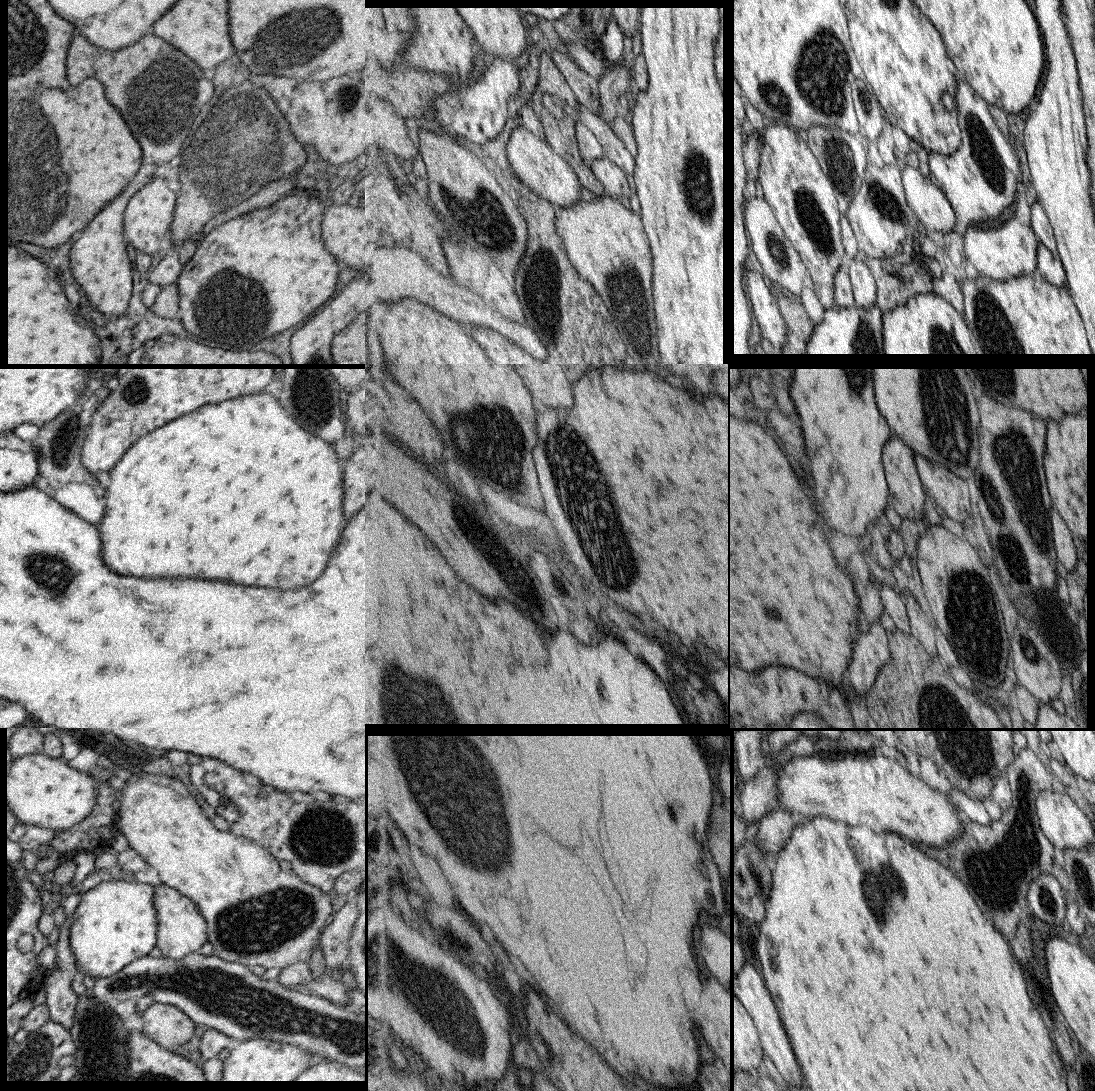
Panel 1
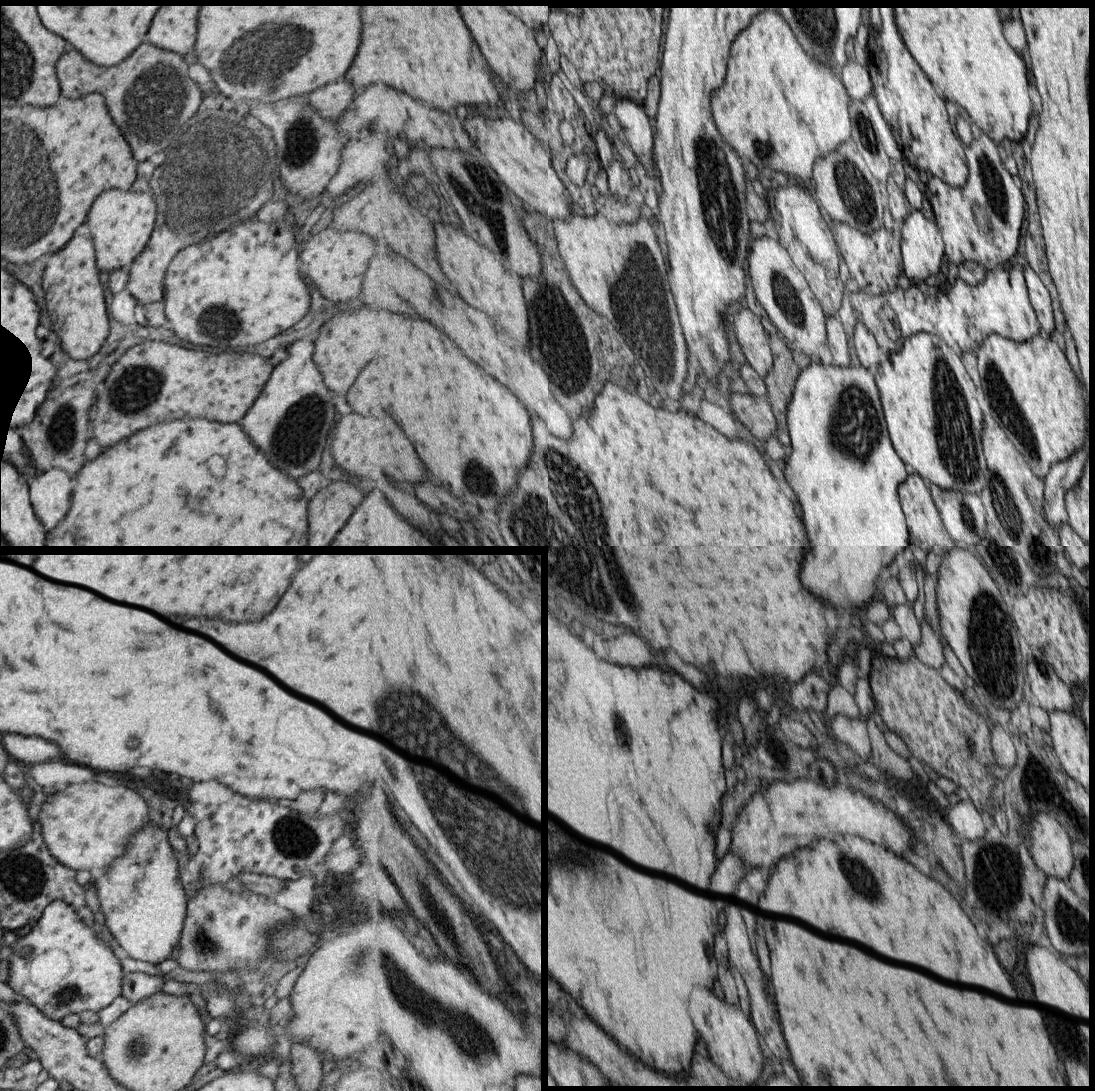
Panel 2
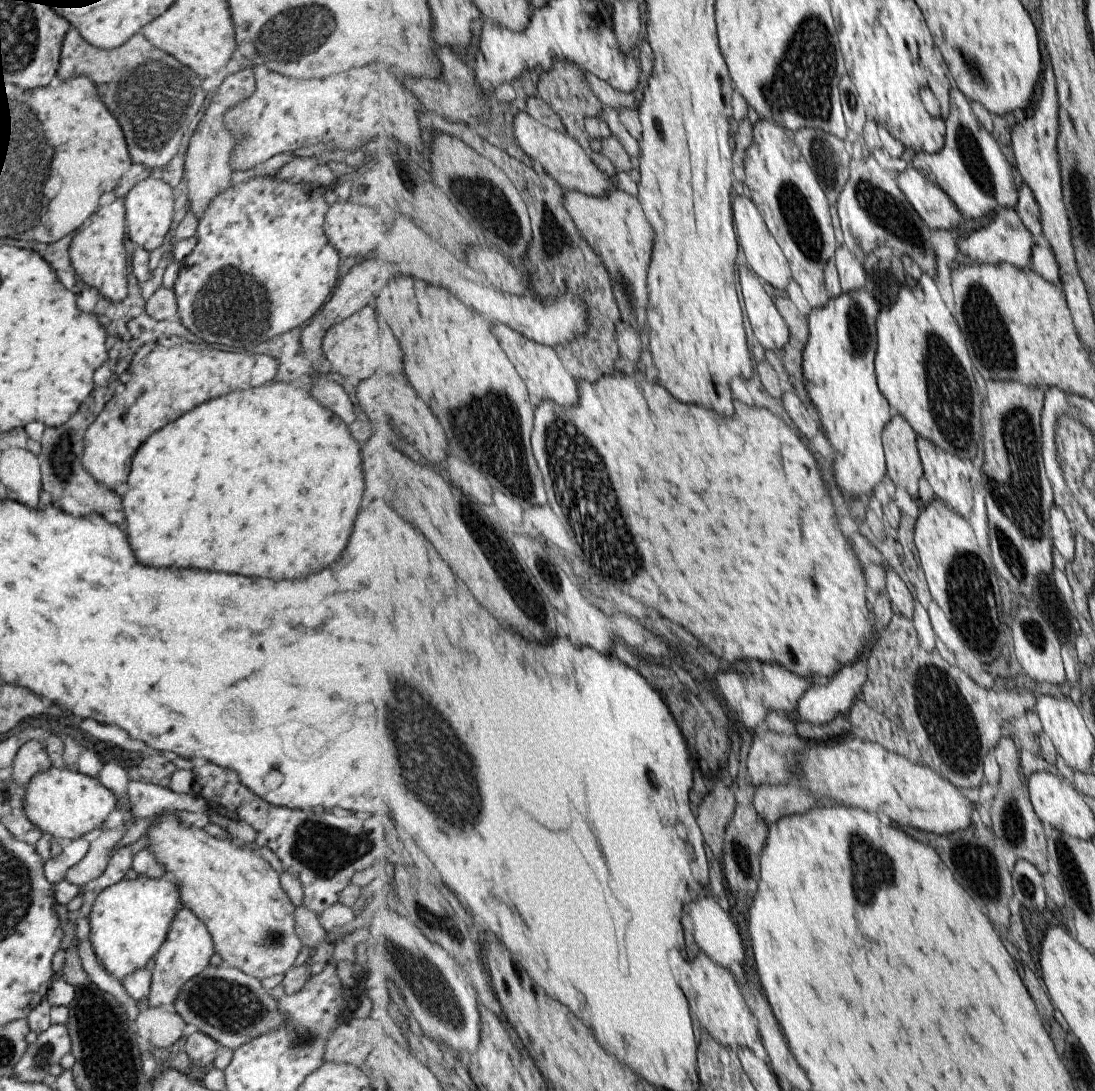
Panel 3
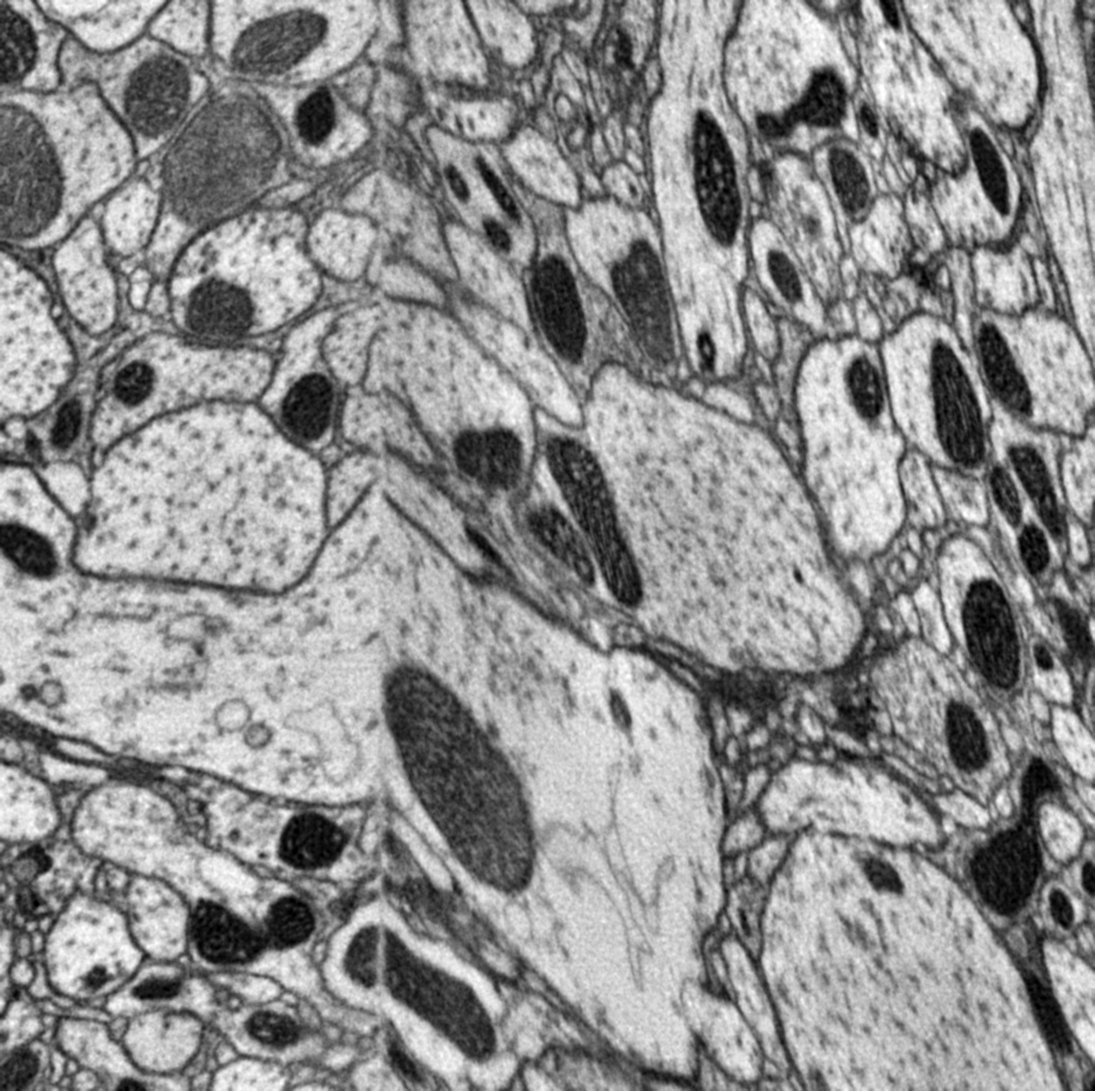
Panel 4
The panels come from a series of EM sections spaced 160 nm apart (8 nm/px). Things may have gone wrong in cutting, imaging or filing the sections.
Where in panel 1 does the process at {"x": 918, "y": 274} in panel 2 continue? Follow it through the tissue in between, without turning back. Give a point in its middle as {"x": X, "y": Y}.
{"x": 932, "y": 206}

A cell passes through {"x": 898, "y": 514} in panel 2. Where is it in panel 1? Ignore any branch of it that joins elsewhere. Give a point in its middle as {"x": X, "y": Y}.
{"x": 834, "y": 383}

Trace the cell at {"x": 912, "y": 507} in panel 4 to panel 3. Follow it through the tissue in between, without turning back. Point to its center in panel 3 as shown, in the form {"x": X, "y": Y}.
{"x": 902, "y": 442}

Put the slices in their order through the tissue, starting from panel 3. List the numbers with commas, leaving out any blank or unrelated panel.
3, 1, 4, 2

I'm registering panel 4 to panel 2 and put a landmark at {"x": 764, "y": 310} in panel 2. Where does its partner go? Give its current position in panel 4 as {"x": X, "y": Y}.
{"x": 771, "y": 302}

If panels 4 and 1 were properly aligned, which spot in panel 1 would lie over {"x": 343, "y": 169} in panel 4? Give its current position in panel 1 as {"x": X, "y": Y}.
{"x": 351, "y": 169}

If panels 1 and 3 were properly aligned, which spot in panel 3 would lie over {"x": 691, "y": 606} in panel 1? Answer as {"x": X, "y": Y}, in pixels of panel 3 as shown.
{"x": 694, "y": 610}

